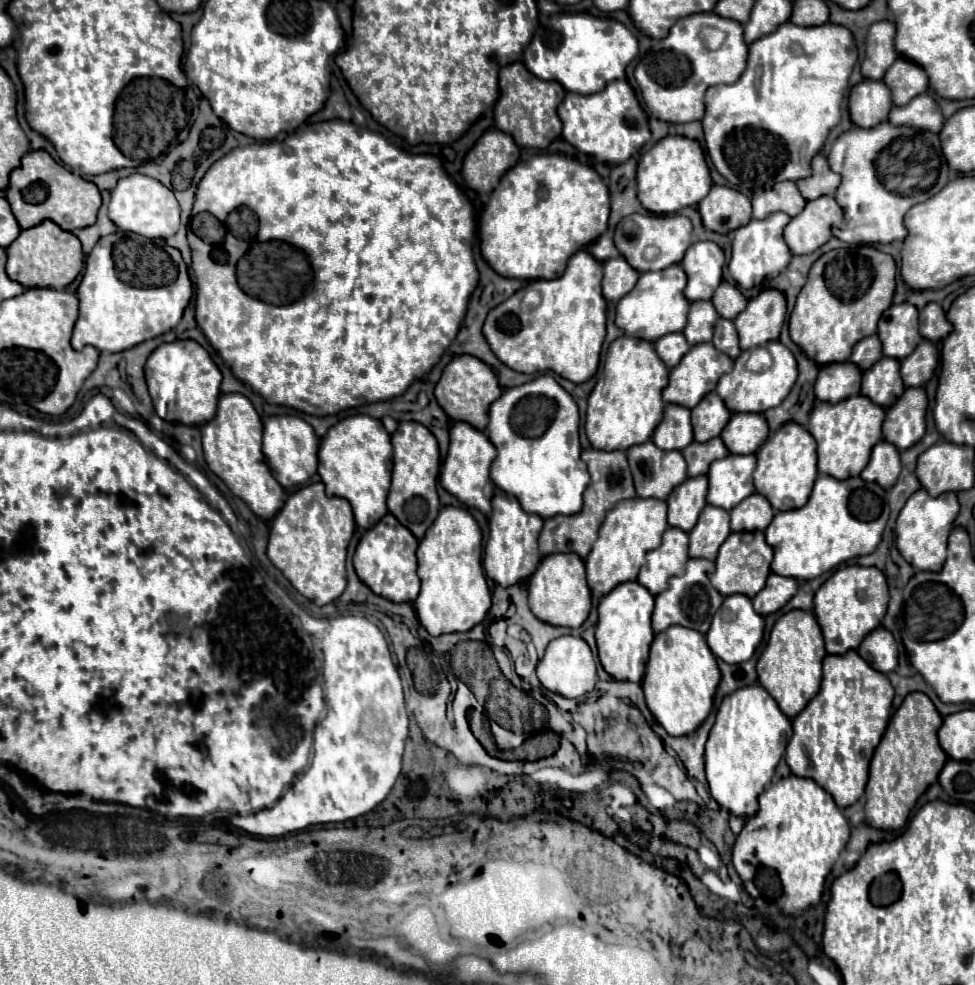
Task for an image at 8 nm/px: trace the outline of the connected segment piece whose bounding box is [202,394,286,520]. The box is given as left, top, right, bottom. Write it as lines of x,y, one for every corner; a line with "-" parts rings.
222,394
216,416
202,426
202,448
208,468
238,496
254,514
270,520
284,504
284,488
272,476
262,454
262,422
244,394

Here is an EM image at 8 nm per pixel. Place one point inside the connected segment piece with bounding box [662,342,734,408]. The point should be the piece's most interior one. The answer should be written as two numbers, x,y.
698,373

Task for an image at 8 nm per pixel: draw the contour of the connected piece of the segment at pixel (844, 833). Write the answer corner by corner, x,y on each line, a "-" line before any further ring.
786,776
776,782
772,782
762,794
760,794
760,808
758,812
746,820
742,832
738,834
734,848
732,848
732,864
738,872
738,876
744,882
746,892
752,898
764,898
772,900
774,904
786,908
790,914
800,914
808,906
816,904
824,890
824,880
832,868
832,864
838,860
840,850
846,846
850,838
850,826
848,820
842,816
838,806
834,804
832,796
820,788
810,778
800,776

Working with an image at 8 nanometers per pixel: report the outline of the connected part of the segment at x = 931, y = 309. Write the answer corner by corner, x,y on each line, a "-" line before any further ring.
930,302
926,308
920,312
920,334
932,342
938,342
946,338
952,332
952,324
946,320
944,310
940,304

